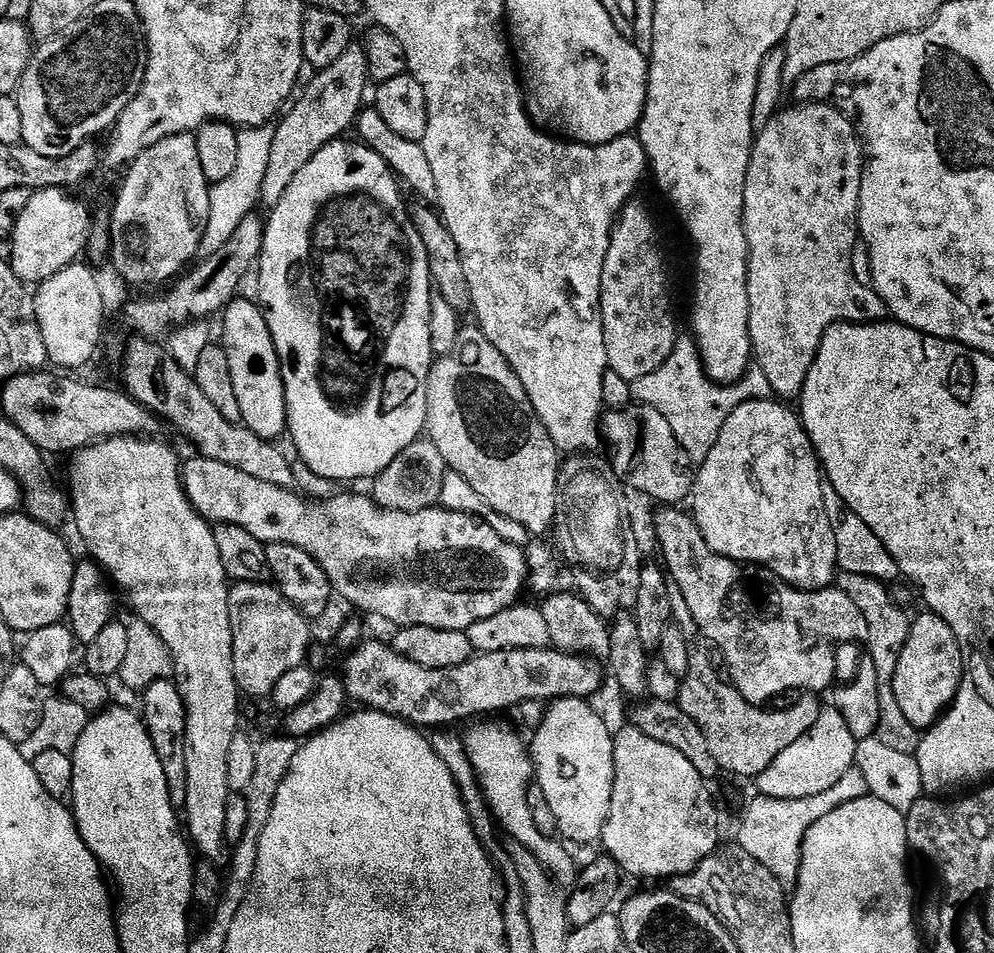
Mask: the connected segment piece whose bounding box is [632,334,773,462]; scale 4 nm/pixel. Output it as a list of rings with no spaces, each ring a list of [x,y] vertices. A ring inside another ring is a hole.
[[[688,334],[681,335],[677,339],[670,358],[666,358],[666,362],[662,362],[662,366],[658,366],[658,370],[654,370],[654,374],[646,374],[646,378],[632,381],[633,401],[658,410],[658,414],[662,414],[662,418],[666,418],[666,422],[670,422],[670,430],[674,430],[674,438],[678,438],[682,450],[686,450],[689,460],[693,462],[702,462],[706,458],[706,454],[710,454],[710,450],[714,450],[714,442],[718,442],[718,434],[722,434],[722,426],[726,426],[726,418],[730,418],[730,414],[734,414],[734,410],[738,410],[738,406],[742,406],[748,400],[766,400],[772,395],[773,390],[766,374],[762,374],[762,370],[755,366],[749,367],[741,380],[736,381],[735,384],[718,384],[711,380],[704,369],[704,363],[700,357],[700,347]]]

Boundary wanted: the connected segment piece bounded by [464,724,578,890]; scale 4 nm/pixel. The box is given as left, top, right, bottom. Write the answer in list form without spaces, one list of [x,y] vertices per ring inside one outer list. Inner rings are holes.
[[[484,724],[472,729],[464,738],[469,760],[478,777],[482,791],[499,827],[512,835],[517,844],[526,846],[538,858],[557,887],[568,890],[576,883],[578,863],[563,848],[552,844],[553,837],[534,826],[534,814],[530,814],[529,790],[534,780],[534,765],[527,745],[510,730],[498,724]]]

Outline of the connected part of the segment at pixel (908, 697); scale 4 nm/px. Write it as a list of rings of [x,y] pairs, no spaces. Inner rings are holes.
[[[921,612],[920,617],[912,620],[908,641],[898,660],[894,688],[898,706],[902,706],[902,714],[906,714],[910,726],[927,730],[951,708],[964,680],[965,667],[964,652],[954,630],[933,612]]]

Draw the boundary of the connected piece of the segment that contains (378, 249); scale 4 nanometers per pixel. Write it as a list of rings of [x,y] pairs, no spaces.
[[[341,138],[328,144],[290,182],[286,194],[282,194],[282,202],[278,202],[266,216],[264,226],[264,245],[258,271],[261,276],[261,300],[264,317],[270,326],[270,334],[274,338],[274,346],[278,350],[278,362],[282,370],[284,397],[288,411],[287,435],[292,435],[292,444],[296,447],[296,456],[310,470],[322,478],[335,482],[342,480],[364,480],[379,476],[406,446],[421,439],[428,422],[428,375],[434,363],[430,346],[430,318],[432,317],[432,297],[434,285],[430,274],[430,262],[426,254],[426,246],[422,246],[422,234],[412,221],[409,205],[404,205],[405,193],[399,180],[393,176],[390,166],[374,154],[367,146],[359,142],[347,144]]]

